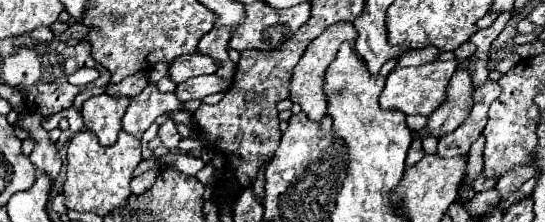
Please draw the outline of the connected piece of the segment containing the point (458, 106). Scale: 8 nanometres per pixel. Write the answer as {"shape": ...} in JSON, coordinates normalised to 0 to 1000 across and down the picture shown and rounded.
{"shape":[[[851,297],[833,324],[822,378],[822,450],[804,495],[796,495],[796,514],[785,523],[785,559],[782,577],[771,586],[771,604],[789,595],[800,622],[807,622],[807,613],[833,595],[855,541],[855,514],[866,459],[866,423],[870,423],[866,333],[859,297]]]}

